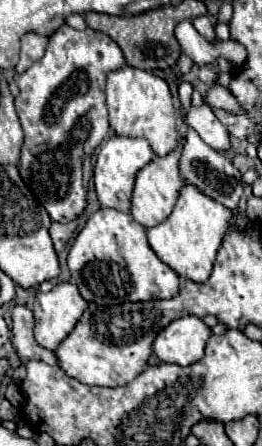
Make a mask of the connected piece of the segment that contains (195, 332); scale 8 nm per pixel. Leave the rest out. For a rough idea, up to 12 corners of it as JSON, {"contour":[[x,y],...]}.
{"contour":[[183,316],[153,340],[161,362],[191,366],[203,356],[211,330]]}

